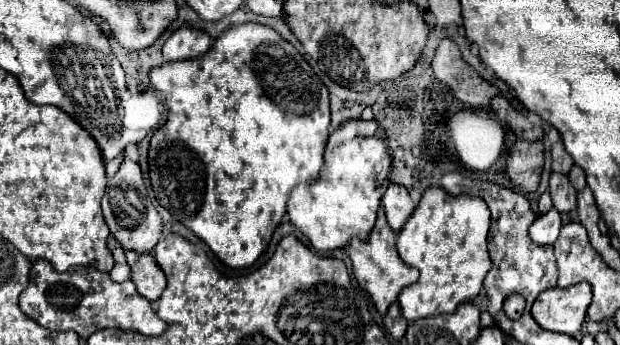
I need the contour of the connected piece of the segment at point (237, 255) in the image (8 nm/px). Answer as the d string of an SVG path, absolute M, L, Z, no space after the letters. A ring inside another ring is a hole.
M244 23L238 27L232 27L224 31L214 45L200 57L190 59L190 61L170 61L158 67L152 67L150 73L150 83L154 89L164 93L166 105L168 105L168 121L164 123L162 129L158 129L152 139L150 139L150 153L148 153L148 163L150 163L150 181L154 195L162 207L166 207L172 217L176 217L182 225L192 229L214 253L216 257L226 263L228 267L248 267L252 265L260 253L266 249L272 231L278 227L286 213L286 199L290 191L304 181L310 181L318 177L318 171L322 169L322 153L328 141L328 125L330 125L330 101L328 101L328 89L320 81L320 77L312 71L308 61L298 55L296 47L288 43L280 33L276 33L268 25L260 23Z

